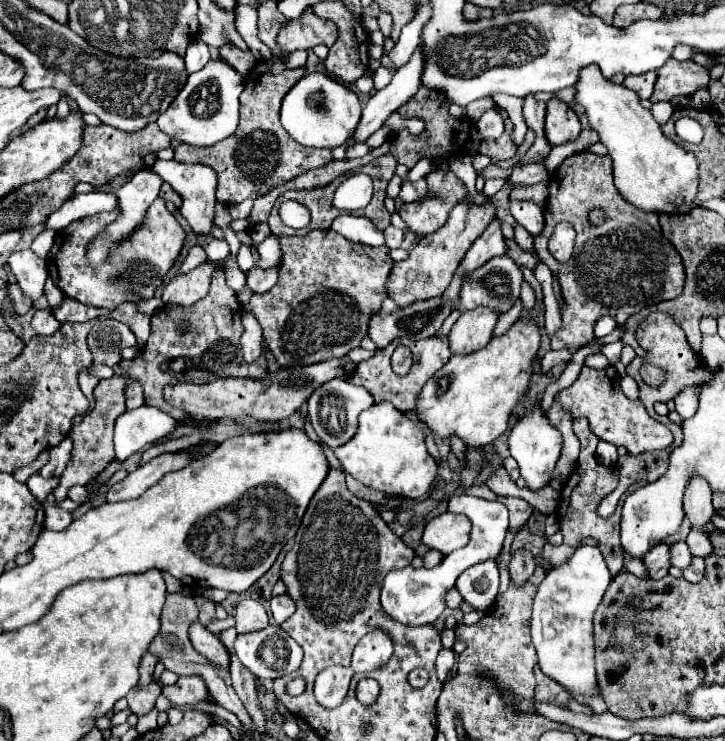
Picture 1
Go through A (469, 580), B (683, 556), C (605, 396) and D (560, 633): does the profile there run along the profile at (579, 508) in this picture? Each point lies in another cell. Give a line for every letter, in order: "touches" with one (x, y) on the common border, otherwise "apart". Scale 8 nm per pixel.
A: apart
B: apart
C: touches (589, 425)
D: touches (605, 561)

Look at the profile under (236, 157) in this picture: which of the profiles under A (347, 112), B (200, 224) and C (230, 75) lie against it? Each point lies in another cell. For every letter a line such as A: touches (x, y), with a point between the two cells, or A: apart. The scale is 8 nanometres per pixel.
A: touches (284, 127)
B: touches (209, 167)
C: touches (236, 127)

